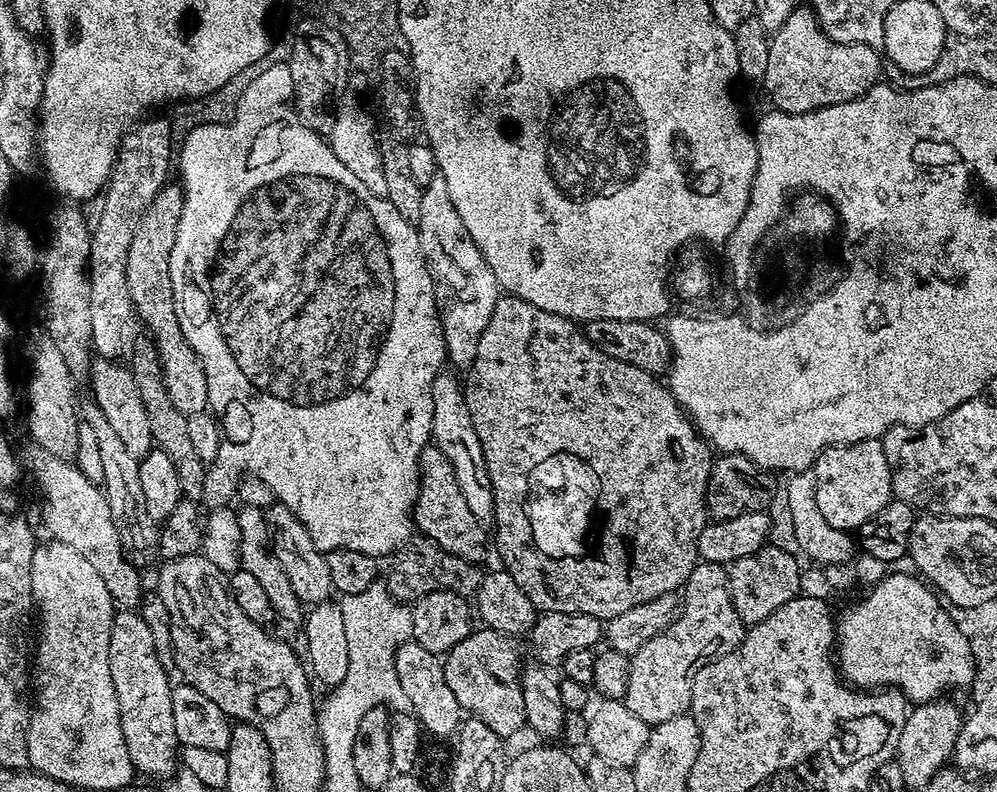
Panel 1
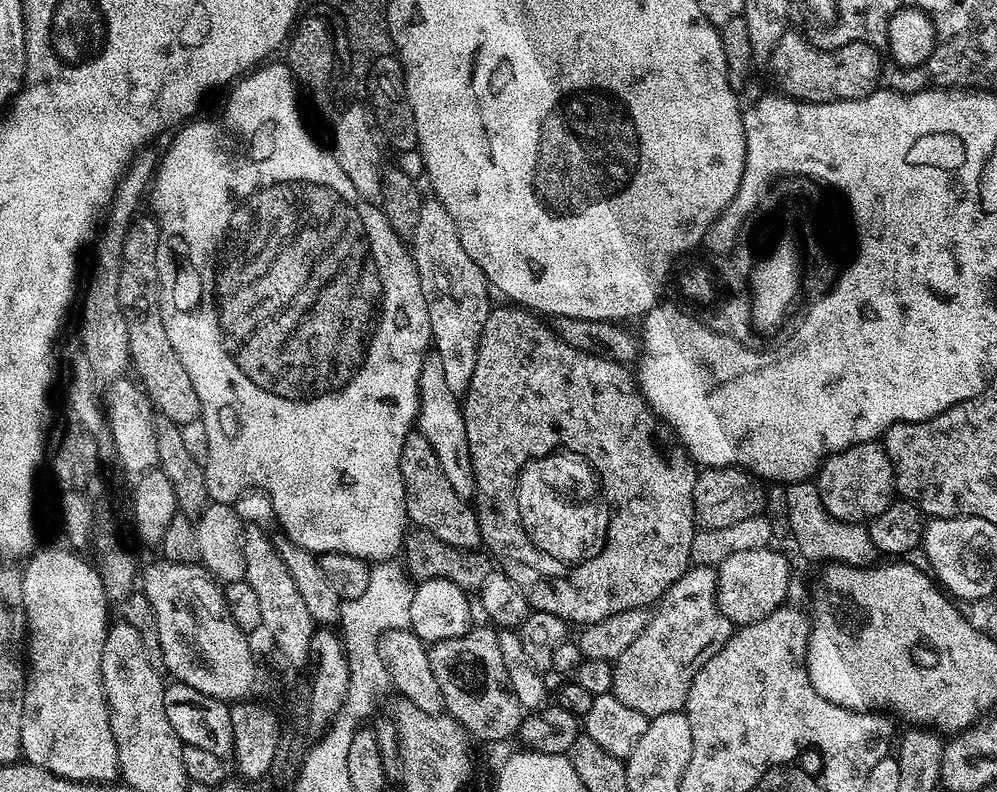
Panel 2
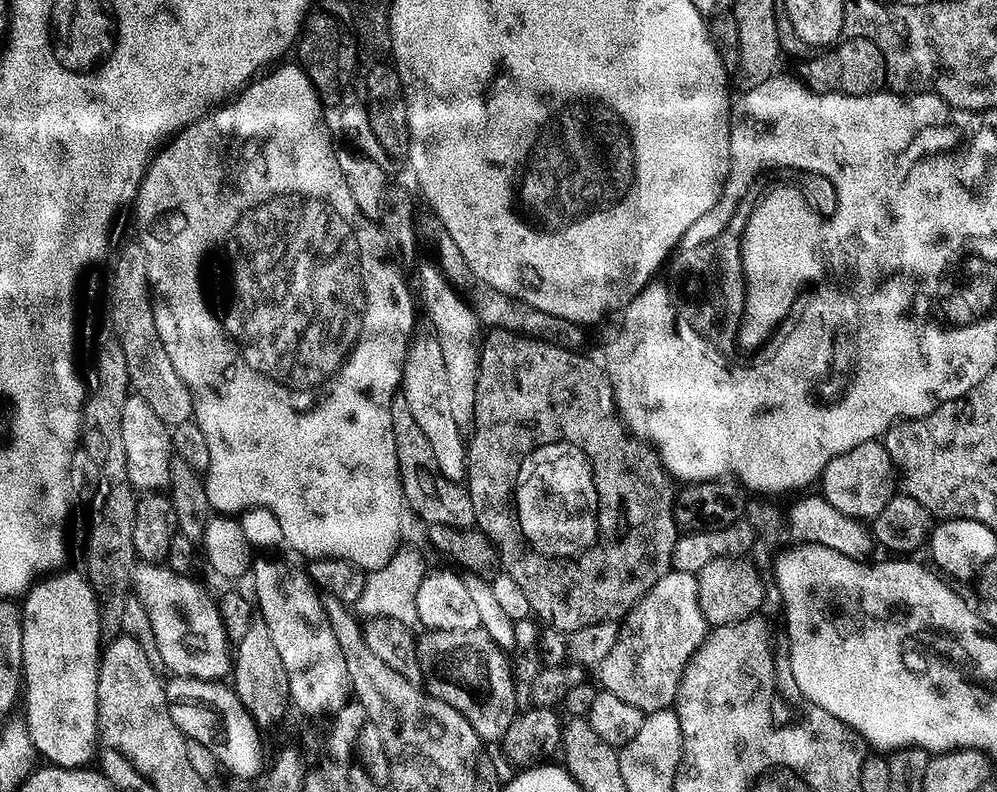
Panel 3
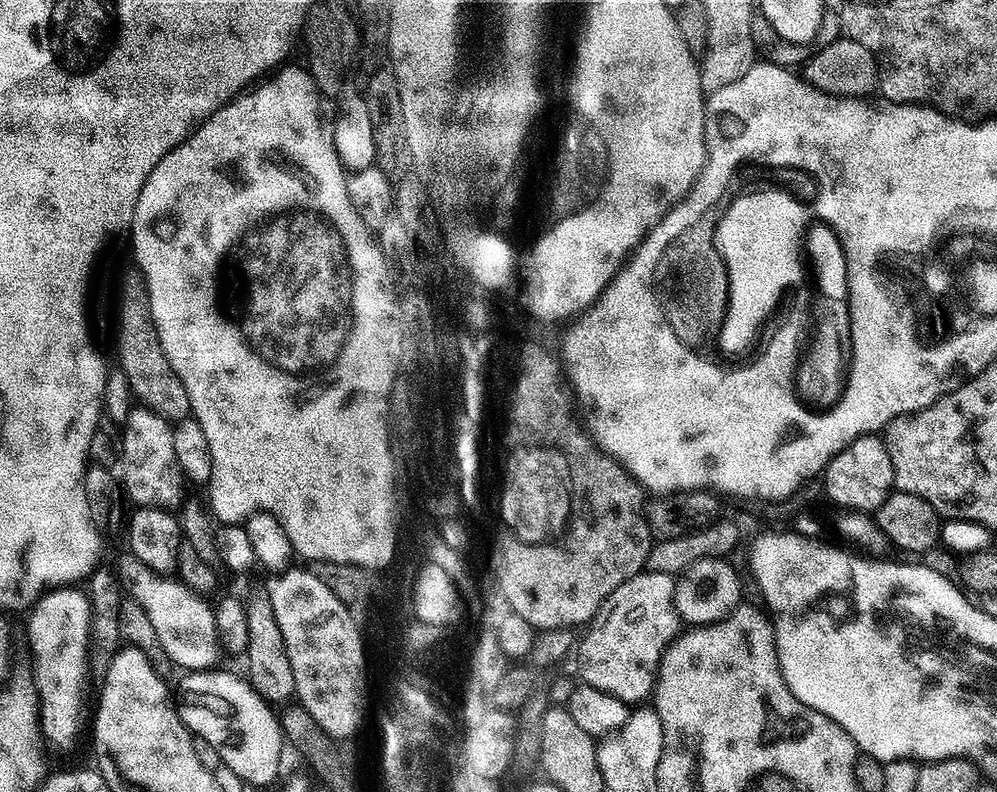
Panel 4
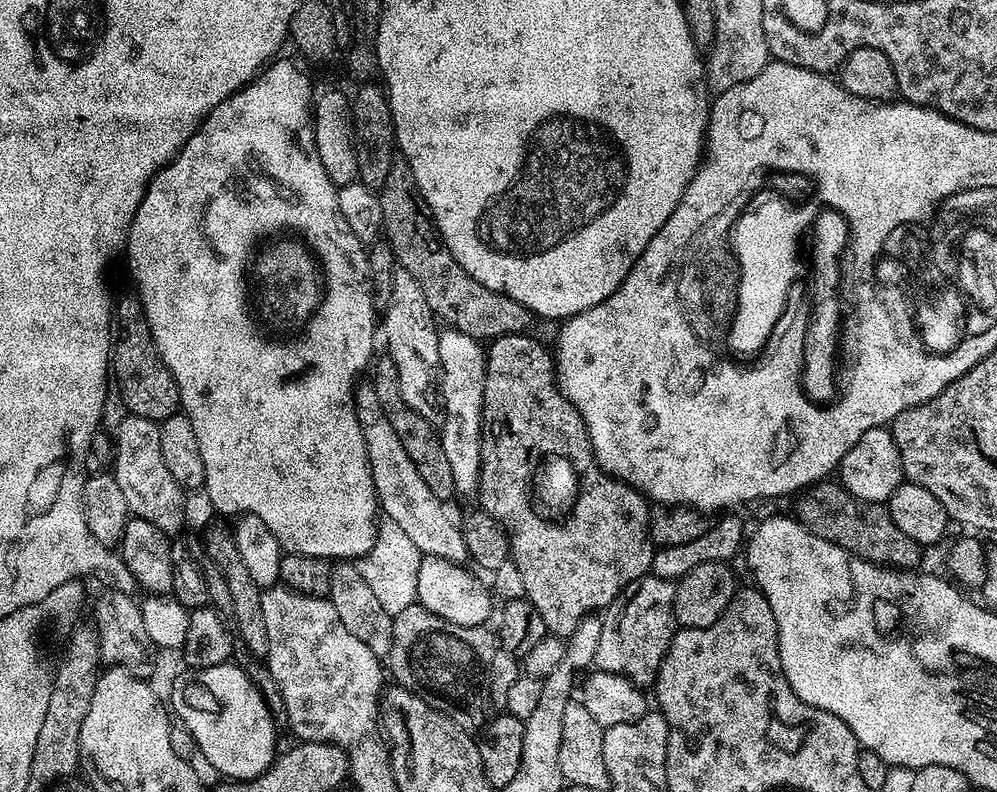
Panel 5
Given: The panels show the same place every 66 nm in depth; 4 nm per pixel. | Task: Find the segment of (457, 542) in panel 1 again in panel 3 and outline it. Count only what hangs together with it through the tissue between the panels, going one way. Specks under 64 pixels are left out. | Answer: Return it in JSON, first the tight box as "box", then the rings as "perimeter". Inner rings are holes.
{"box":[392,402,476,529],"perimeter":[[[403,402],[392,405],[392,429],[396,439],[396,461],[400,467],[400,484],[404,488],[404,498],[409,509],[412,508],[425,520],[425,525],[441,524],[455,529],[471,529],[476,523],[472,497],[467,487],[455,480],[437,474],[438,462],[434,458],[434,450],[418,430],[418,422],[408,413]]]}

